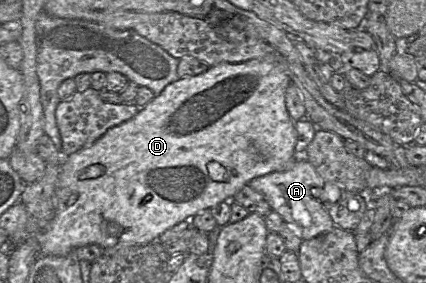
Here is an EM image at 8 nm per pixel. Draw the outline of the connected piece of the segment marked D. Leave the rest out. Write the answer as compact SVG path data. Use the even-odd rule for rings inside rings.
M252 59L242 63L219 63L197 76L182 77L168 84L163 91L156 95L149 103L140 108L131 119L111 127L91 145L84 147L67 157L63 157L54 194L55 216L50 224L33 235L37 238L41 255L66 256L74 249L90 244L102 248L113 247L117 244L151 244L159 236L176 224L192 219L196 214L205 209L211 209L223 201L231 201L252 179L264 176L271 172L282 172L290 169L299 156L295 151L296 131L295 121L290 117L286 108L285 93L292 83L291 78L282 62L274 60ZM211 161L219 162L228 173L225 182L213 181L208 173L207 165ZM151 196L151 200L144 203L144 197Z

